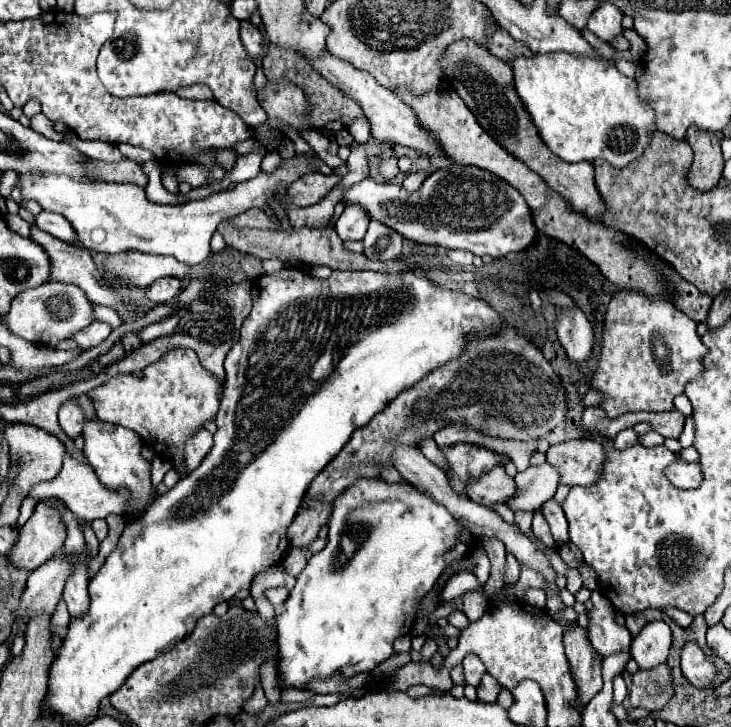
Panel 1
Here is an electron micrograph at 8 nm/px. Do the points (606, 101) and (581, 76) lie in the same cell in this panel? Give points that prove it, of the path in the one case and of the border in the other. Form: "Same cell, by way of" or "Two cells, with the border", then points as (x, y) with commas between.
Same cell, by way of (592, 100)

